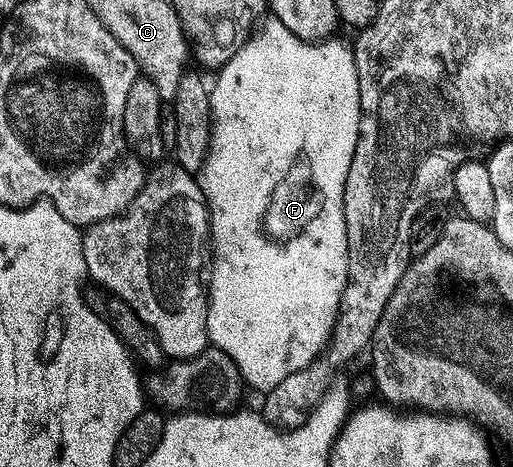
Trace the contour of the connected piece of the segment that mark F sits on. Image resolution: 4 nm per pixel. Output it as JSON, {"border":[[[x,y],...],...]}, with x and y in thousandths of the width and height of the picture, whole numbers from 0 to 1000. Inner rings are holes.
{"border":[[[526,36],[517,47],[431,143],[423,154],[425,171],[409,186],[417,283],[409,296],[409,323],[384,377],[394,420],[402,424],[402,450],[409,465],[405,512],[413,522],[413,570],[405,580],[405,722],[423,749],[435,752],[464,784],[464,801],[474,822],[481,831],[497,829],[505,842],[528,837],[532,829],[546,824],[546,816],[554,816],[554,807],[561,807],[561,799],[577,799],[577,790],[620,767],[643,728],[659,647],[674,615],[671,388],[686,353],[686,328],[694,319],[694,293],[702,276],[702,191],[688,107],[676,94],[673,101],[667,92],[651,92],[653,88],[630,88],[618,96],[596,92],[577,79],[577,71],[561,71],[561,62],[554,62],[542,41]]]}

